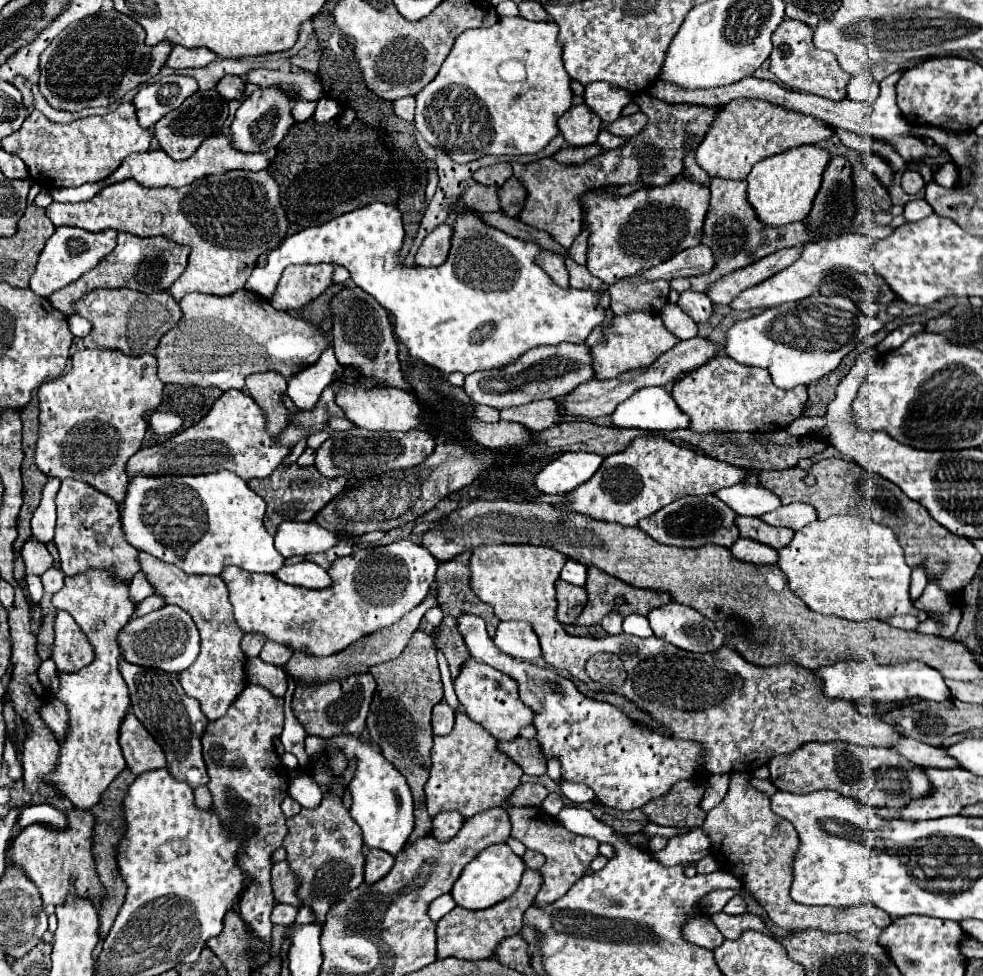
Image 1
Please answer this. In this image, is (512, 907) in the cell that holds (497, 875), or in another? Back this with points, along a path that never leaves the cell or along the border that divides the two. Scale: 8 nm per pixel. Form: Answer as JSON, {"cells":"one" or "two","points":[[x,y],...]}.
{"cells":"two","points":[[457,906],[474,911],[496,906],[499,902],[510,898],[517,891],[524,874],[524,869],[526,869]]}

